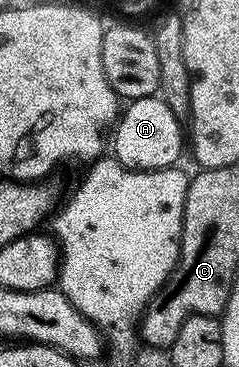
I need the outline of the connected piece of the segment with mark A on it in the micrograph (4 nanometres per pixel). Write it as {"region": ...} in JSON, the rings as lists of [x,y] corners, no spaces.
{"region":[[[159,96],[130,101],[118,117],[114,132],[114,157],[122,165],[133,170],[155,170],[174,167],[178,162],[181,150],[185,148],[185,136],[181,134],[180,119],[177,119],[171,108]]]}

